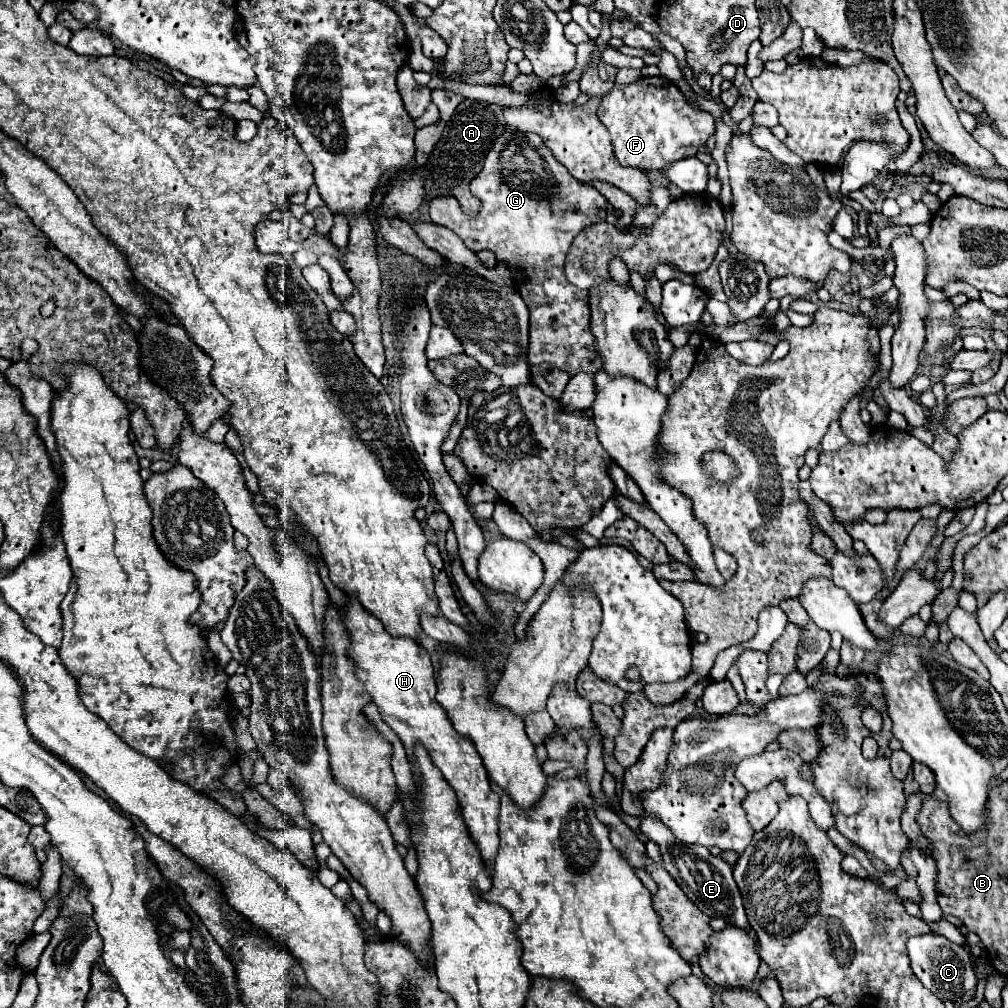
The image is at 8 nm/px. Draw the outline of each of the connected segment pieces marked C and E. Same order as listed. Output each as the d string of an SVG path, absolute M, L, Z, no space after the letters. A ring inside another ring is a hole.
M924 934L924 936L914 936L908 940L908 954L910 954L910 962L912 962L912 970L916 974L916 978L930 990L934 992L940 1000L958 1000L960 996L964 996L968 990L974 990L974 986L978 984L978 978L974 974L974 970L970 968L970 954L964 946L952 944L950 940L946 940L944 936L938 934Z
M648 814L642 818L640 830L650 840L656 840L656 844L658 844L658 848L662 852L666 872L676 880L676 884L682 888L682 892L686 892L690 902L698 906L700 912L704 912L710 918L714 918L714 916L724 918L732 926L750 930L748 920L746 920L746 912L744 912L744 906L742 906L742 898L740 898L740 892L738 892L738 886L736 886L736 882L732 878L730 864L726 864L720 856L712 856L708 852L708 848L704 848L704 846L688 846L688 844L682 844L680 840L674 840L672 832L666 826L662 826L662 822L650 818Z

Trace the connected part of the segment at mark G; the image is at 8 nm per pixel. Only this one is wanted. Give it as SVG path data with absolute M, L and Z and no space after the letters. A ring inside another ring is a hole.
M504 130L496 138L492 150L486 154L484 168L472 180L470 190L474 192L474 196L482 200L482 208L476 218L468 220L468 216L462 212L460 204L452 196L434 198L430 202L430 218L434 224L452 228L472 252L492 250L498 260L510 266L516 280L516 288L530 312L530 348L528 348L530 364L550 362L570 376L576 376L578 372L594 374L602 370L602 358L596 352L596 340L590 332L588 292L577 290L577 298L574 298L574 286L564 276L564 260L574 236L578 236L580 230L598 224L600 222L598 214L606 214L608 210L606 198L600 196L598 190L590 188L588 184L574 180L570 172L554 158L550 148L542 144L540 136L516 130Z

